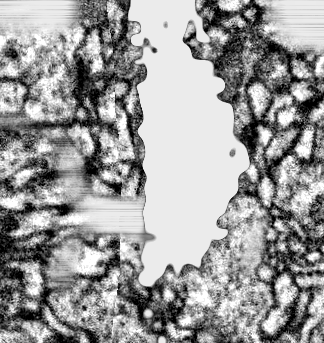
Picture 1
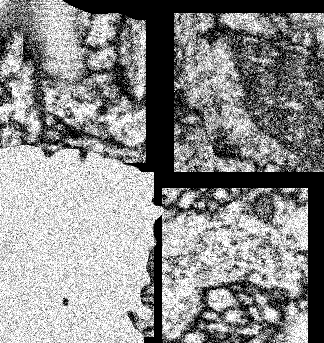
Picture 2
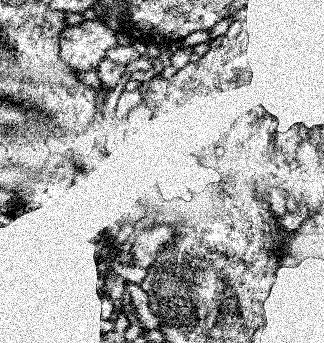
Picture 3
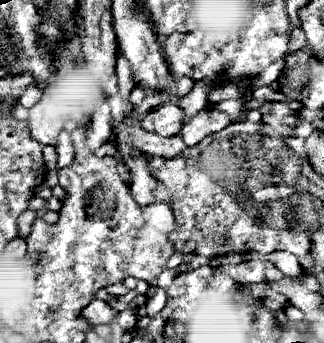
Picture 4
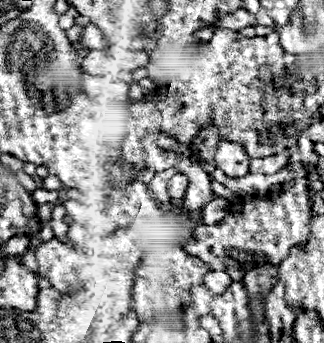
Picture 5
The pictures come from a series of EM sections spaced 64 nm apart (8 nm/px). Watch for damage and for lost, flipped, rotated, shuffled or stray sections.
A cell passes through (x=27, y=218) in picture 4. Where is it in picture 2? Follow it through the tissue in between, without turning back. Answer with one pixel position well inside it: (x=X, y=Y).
(x=186, y=200)

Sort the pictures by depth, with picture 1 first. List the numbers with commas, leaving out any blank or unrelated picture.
1, 4, 2, 3, 5

